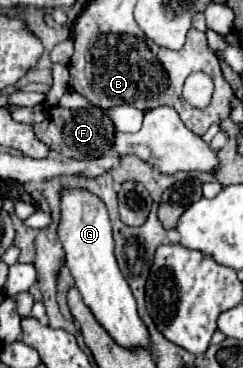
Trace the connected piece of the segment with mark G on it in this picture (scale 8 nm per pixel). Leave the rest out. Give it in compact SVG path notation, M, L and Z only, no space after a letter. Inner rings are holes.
M63 187L61 189L61 219L59 219L59 241L65 251L65 265L69 267L75 287L79 289L85 305L93 311L95 319L107 329L107 333L123 347L151 349L149 333L143 321L137 315L135 297L121 275L115 255L113 255L113 237L111 237L111 219L105 203L85 189Z

